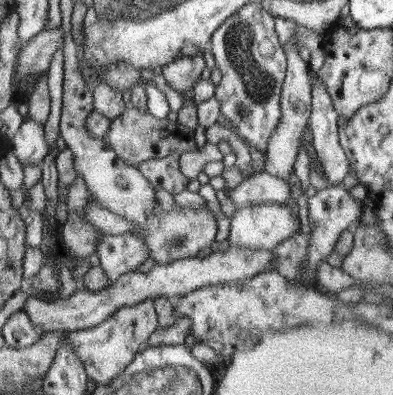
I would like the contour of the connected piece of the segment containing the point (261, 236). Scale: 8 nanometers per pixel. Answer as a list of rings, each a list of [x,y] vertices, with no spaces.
[[[262,203],[237,209],[231,217],[230,235],[226,246],[252,248],[253,250],[272,250],[282,240],[300,232],[300,218],[285,204]]]

